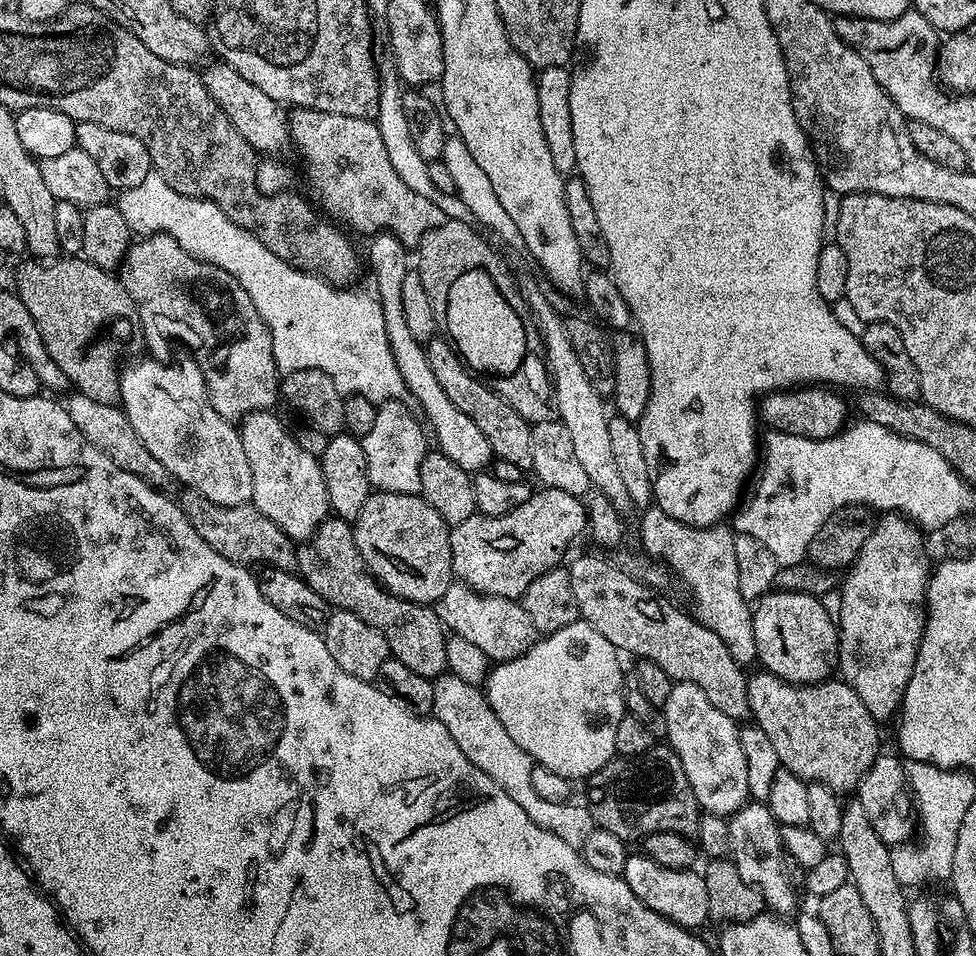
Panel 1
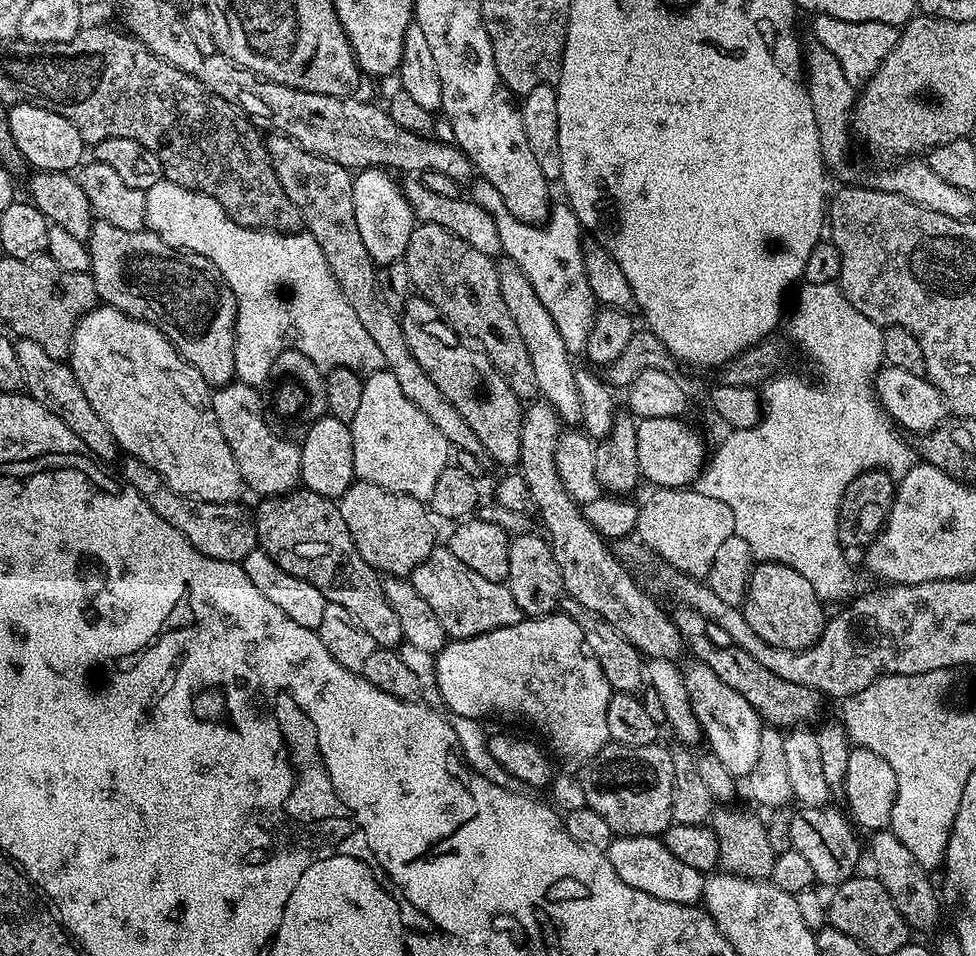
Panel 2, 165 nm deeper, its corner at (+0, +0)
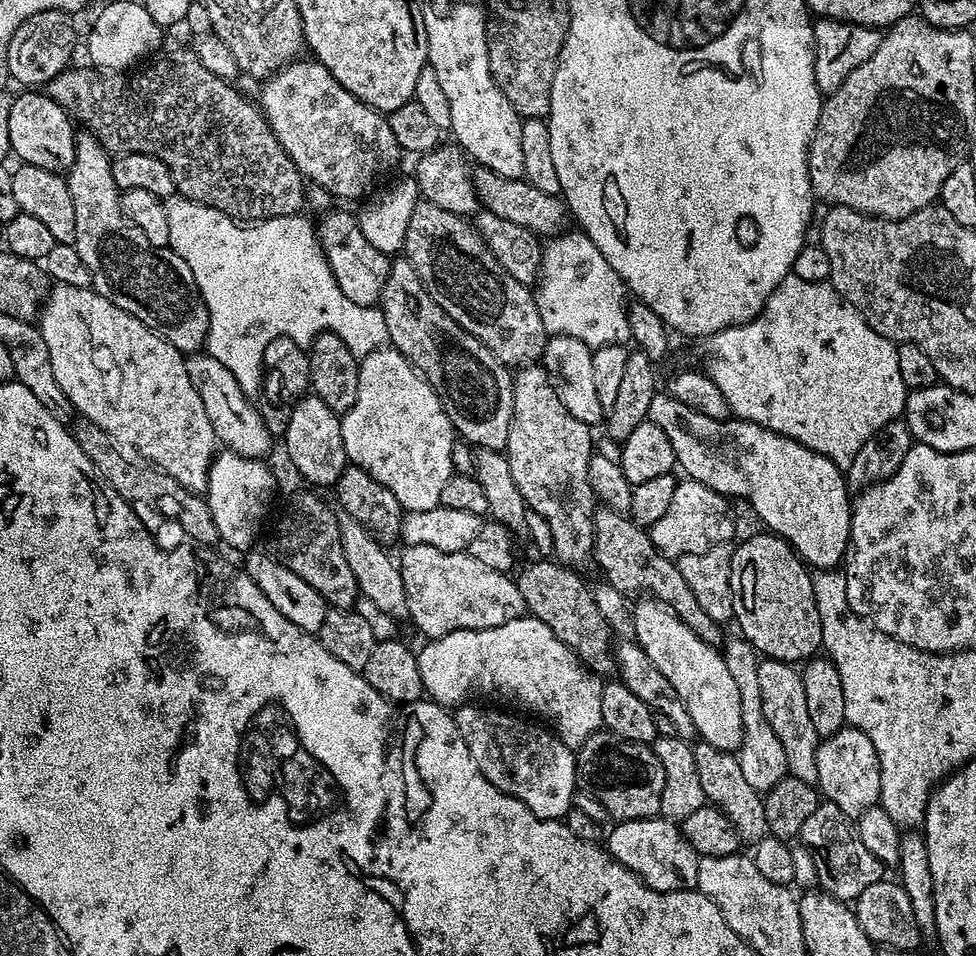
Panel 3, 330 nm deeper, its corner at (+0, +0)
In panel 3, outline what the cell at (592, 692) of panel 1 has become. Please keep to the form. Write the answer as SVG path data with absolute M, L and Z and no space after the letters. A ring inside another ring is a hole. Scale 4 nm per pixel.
M525 614L514 622L506 622L502 626L494 626L486 630L458 630L445 636L438 636L424 642L420 650L415 653L418 674L422 674L425 693L437 705L449 710L457 706L467 705L475 696L489 696L489 701L505 700L508 704L517 704L525 708L533 717L539 718L566 747L578 750L595 732L601 731L602 692L604 684L601 677L591 673L584 667L566 646L538 617Z

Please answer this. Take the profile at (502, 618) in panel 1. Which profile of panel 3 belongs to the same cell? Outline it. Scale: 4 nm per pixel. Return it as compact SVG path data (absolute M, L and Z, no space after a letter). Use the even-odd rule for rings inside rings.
M407 545L404 550L398 556L398 565L405 586L407 619L424 638L458 630L486 630L525 615L522 590L509 573L490 570L466 550L447 553L426 545Z

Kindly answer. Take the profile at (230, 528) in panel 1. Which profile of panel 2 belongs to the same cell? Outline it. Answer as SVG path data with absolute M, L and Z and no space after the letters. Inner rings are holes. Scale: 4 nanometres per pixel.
M125 459L123 483L134 486L147 504L170 526L180 531L181 536L193 544L197 552L201 552L209 560L230 560L242 562L246 554L250 554L258 547L256 525L251 511L243 508L243 503L205 504L193 502L189 497L181 496L173 490L153 468L146 466L140 460Z

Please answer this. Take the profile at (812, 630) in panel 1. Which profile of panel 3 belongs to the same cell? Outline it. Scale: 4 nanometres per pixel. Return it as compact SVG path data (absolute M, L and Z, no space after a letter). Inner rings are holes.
M760 530L757 536L748 536L739 545L738 543L732 550L732 561L730 562L730 586L732 587L732 597L734 598L734 624L737 624L739 635L751 642L753 648L761 657L769 660L782 660L787 664L795 665L796 660L807 662L817 655L822 648L822 622L818 618L818 606L814 602L814 586L812 585L812 572L806 567L803 560L797 556L796 551L788 545L787 540L782 539L767 530Z

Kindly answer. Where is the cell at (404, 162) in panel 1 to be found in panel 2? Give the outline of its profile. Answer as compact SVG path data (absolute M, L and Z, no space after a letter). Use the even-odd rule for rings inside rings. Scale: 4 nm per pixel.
M508 266L508 269L500 272L500 289L506 306L518 326L518 334L522 334L524 348L534 362L534 376L539 395L555 408L561 421L579 421L583 417L583 412L582 398L578 394L576 381L578 368L572 365L573 353L569 352L566 342L562 342L562 334L558 334L558 326L554 318L550 318L534 286L519 268Z

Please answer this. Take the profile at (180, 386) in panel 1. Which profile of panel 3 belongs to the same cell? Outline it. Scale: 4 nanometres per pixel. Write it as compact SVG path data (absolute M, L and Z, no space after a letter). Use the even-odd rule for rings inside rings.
M56 284L49 291L48 299L44 301L44 307L40 310L38 327L46 342L46 350L50 350L50 366L54 369L54 379L58 381L58 386L62 386L62 394L66 394L73 409L83 419L97 424L116 443L116 447L121 452L131 454L137 461L147 462L151 467L165 472L167 476L174 478L174 482L178 482L186 490L197 494L207 493L208 471L218 453L218 441L214 434L214 426L210 426L210 418L206 418L206 406L202 406L202 398L198 394L198 390L194 390L194 382L190 382L190 374L186 374L185 353L178 351L170 342L166 342L166 338L162 338L153 328L147 328L142 321L134 318L134 314L122 310L111 300L98 294L91 286L79 288L78 286Z

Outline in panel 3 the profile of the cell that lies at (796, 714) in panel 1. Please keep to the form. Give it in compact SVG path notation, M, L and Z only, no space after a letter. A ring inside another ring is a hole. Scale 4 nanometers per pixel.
M603 506L597 507L592 522L593 561L602 568L605 581L627 596L633 596L636 592L646 592L645 595L669 607L704 642L716 646L723 641L721 625L710 618L710 614L695 601L694 594L684 581L675 561L657 550L651 533L645 527L637 525L625 513L612 511Z

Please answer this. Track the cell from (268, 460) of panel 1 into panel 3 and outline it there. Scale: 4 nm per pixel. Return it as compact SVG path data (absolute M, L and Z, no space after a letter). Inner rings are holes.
M201 350L191 353L186 359L186 374L190 374L190 382L194 382L194 390L202 398L202 406L206 406L206 418L210 418L210 426L214 426L217 441L227 451L248 459L263 461L272 448L272 432L266 421L260 417L253 401L238 386L238 378L218 362L218 358Z

